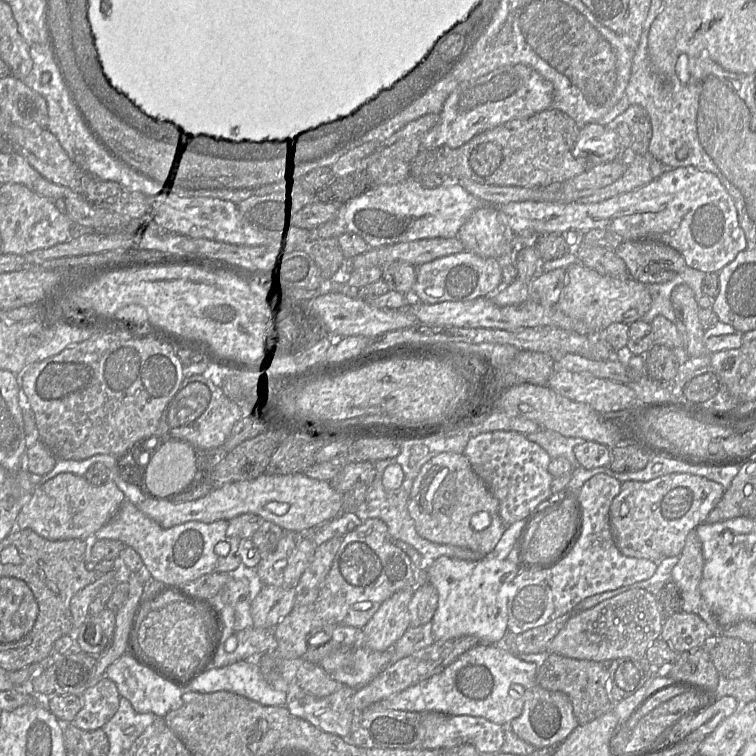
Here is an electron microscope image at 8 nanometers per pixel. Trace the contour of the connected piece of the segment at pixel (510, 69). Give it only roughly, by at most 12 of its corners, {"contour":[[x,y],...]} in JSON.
{"contour":[[523,64],[457,86],[422,148],[459,148],[548,109],[553,84]]}

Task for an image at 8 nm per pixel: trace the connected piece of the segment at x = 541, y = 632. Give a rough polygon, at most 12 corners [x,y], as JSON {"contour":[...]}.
{"contour":[[568,612],[543,626],[518,634],[515,653],[545,652],[573,615]]}

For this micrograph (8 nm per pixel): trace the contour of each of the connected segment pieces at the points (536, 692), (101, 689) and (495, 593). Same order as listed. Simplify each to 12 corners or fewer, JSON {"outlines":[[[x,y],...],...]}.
{"outlines":[[[538,684],[509,723],[536,749],[578,725],[569,697]],[[107,677],[81,695],[71,724],[96,730],[117,712],[120,695]],[[441,556],[434,640],[507,631],[515,563]]]}

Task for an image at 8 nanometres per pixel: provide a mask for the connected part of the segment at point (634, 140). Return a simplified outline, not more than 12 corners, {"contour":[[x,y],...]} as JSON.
{"contour":[[630,105],[608,125],[631,155],[646,154],[647,111]]}

